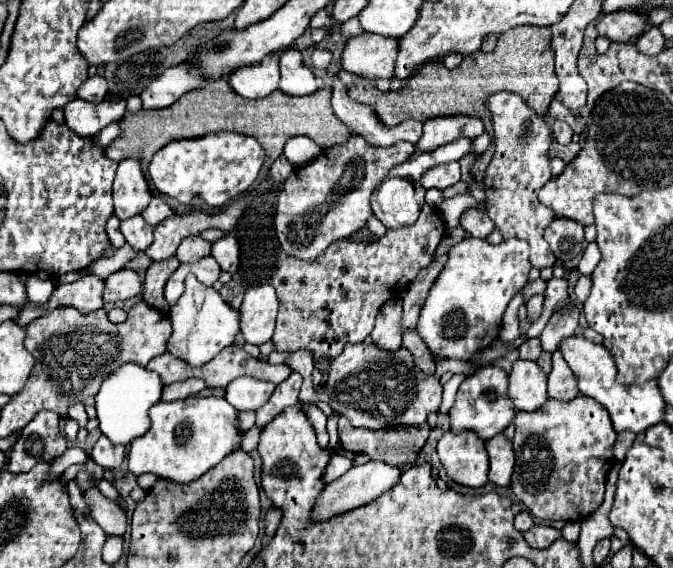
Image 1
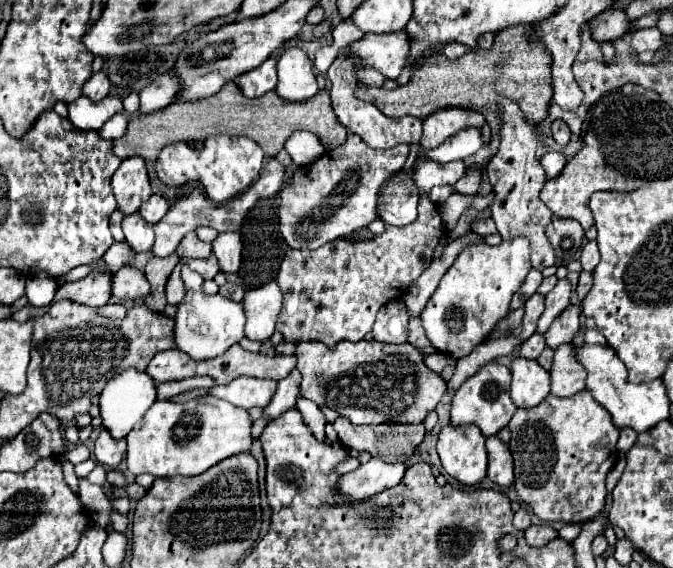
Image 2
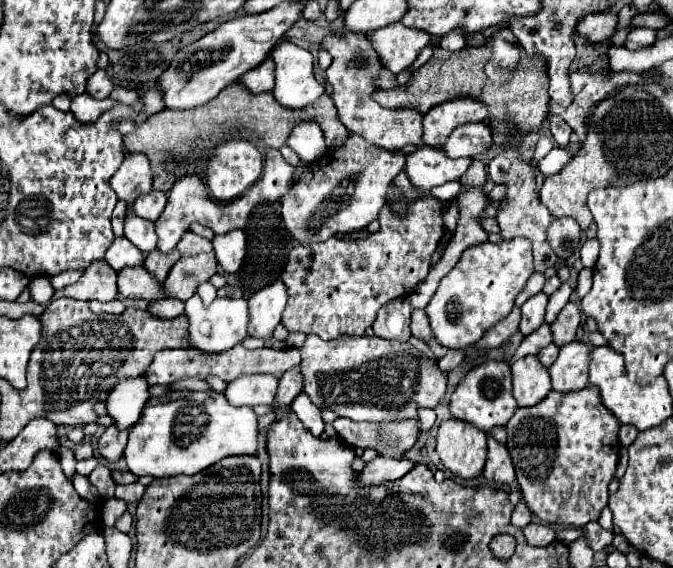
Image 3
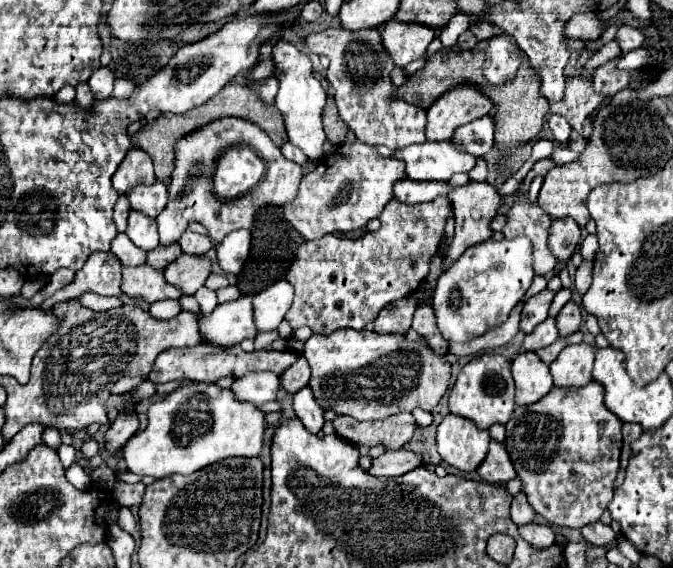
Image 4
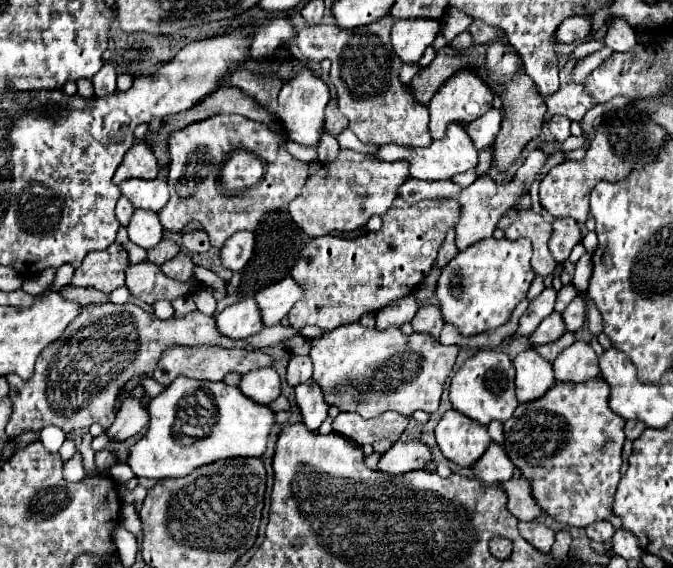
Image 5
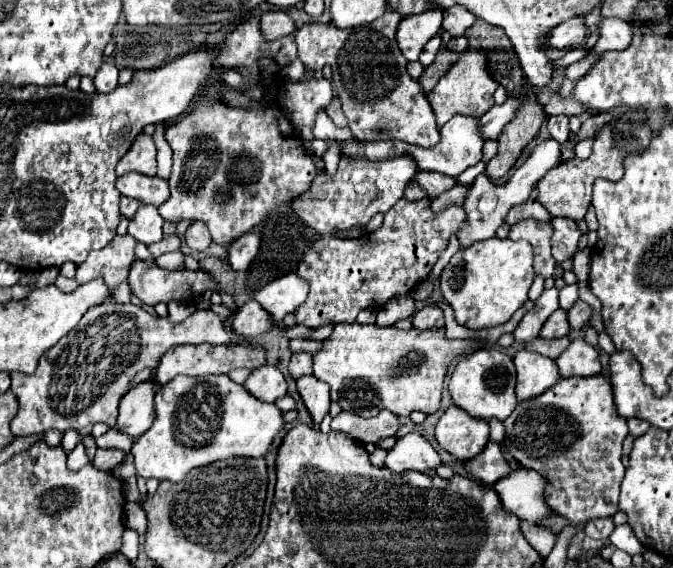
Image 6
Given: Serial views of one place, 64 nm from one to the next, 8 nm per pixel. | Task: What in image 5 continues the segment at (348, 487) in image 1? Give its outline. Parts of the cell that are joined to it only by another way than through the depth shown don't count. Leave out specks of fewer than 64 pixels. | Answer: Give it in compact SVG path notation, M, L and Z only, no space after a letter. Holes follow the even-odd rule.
M394 442L392 448L388 452L384 452L384 456L380 456L378 462L378 470L386 472L386 474L406 474L412 470L420 470L426 468L432 462L430 456L430 448L422 442Z

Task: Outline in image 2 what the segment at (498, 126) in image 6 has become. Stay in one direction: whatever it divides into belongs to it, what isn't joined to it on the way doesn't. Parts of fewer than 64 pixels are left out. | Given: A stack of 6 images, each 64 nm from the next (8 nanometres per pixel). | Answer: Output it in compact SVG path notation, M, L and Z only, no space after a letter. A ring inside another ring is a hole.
M466 128L440 144L434 150L418 150L418 158L428 158L436 162L450 162L450 160L462 160L466 156L476 154L482 148L482 134L478 128Z

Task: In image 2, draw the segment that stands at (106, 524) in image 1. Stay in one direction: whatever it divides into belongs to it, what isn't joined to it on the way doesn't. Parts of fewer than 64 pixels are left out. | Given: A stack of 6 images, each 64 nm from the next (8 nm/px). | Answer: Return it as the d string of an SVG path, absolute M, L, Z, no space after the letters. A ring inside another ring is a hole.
M80 480L80 502L88 508L88 514L102 528L112 528L116 532L124 532L128 526L128 516L118 514L112 506L112 500L104 494L100 486L92 486L88 480Z

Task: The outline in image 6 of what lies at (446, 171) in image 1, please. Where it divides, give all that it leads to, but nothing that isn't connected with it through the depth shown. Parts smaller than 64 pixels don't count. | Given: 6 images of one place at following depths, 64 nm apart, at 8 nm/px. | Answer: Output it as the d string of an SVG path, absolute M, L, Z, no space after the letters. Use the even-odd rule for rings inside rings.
M454 116L448 124L442 126L440 142L432 148L420 148L420 146L398 142L398 140L386 140L386 142L358 142L356 140L356 142L348 142L342 146L342 156L368 158L368 150L372 150L372 160L388 160L388 158L406 154L406 156L414 158L418 172L440 172L444 176L458 176L460 172L464 172L466 168L470 168L482 160L484 140L478 134L478 120L480 118L472 118L472 116Z

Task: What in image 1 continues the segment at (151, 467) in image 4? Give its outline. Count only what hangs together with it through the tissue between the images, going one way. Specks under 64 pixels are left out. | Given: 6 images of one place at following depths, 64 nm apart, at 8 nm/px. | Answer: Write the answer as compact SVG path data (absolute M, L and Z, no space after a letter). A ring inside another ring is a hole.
M186 398L176 402L158 402L150 410L150 418L152 418L150 432L132 442L128 456L128 468L136 476L150 472L164 480L188 484L192 480L198 480L202 474L214 468L224 456L228 456L234 450L234 442L238 440L236 408L232 408L224 398Z

